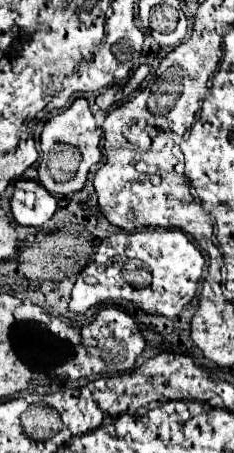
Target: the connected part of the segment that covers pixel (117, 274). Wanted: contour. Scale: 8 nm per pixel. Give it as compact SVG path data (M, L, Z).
M135 230L135 232L111 234L109 238L101 240L101 244L97 246L93 262L87 264L79 272L77 282L71 290L69 310L75 314L85 314L91 306L107 302L107 300L129 300L147 314L159 314L165 318L175 318L195 298L199 278L203 272L203 264L205 264L203 254L179 230Z

